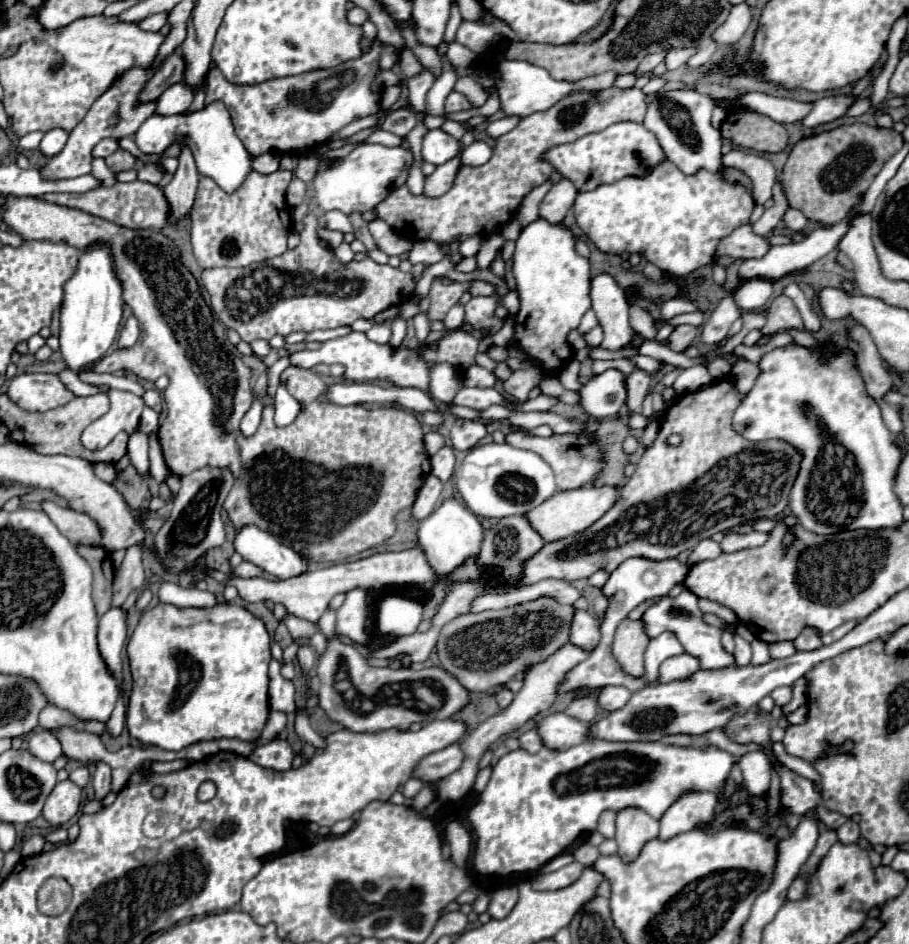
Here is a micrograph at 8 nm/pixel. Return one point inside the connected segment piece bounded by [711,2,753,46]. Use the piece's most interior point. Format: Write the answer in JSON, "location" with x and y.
{"location":[740,17]}

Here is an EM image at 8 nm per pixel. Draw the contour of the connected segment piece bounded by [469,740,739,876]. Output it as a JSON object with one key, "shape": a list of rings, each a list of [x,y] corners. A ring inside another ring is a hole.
{"shape":[[[587,740],[563,752],[541,748],[537,754],[515,750],[493,766],[493,776],[481,792],[479,802],[469,810],[469,822],[477,834],[473,866],[479,874],[507,876],[515,872],[535,872],[557,854],[561,854],[581,832],[597,830],[601,812],[623,808],[641,808],[659,820],[667,808],[685,792],[723,792],[731,768],[739,758],[717,746],[667,746],[663,742],[605,742]]]}

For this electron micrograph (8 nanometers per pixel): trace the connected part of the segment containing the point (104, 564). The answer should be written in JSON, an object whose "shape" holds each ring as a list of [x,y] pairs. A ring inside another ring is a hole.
{"shape":[[[77,546],[77,552],[93,568],[93,600],[95,604],[111,604],[111,582],[113,582],[113,560],[111,554],[101,546]]]}

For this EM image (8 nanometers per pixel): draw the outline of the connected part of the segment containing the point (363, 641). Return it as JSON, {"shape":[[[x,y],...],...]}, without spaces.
{"shape":[[[361,588],[351,590],[343,606],[337,610],[337,634],[351,638],[361,646],[367,646],[369,638],[365,632],[365,620],[367,620],[367,592]]]}

